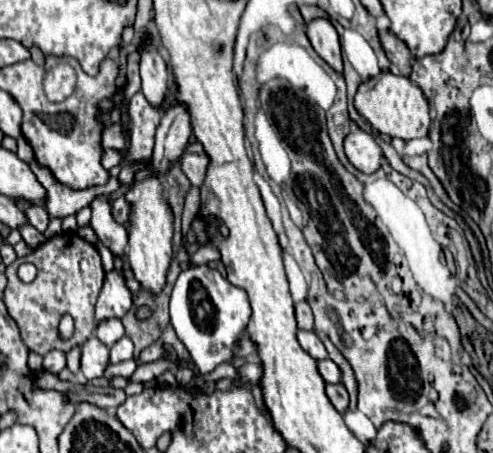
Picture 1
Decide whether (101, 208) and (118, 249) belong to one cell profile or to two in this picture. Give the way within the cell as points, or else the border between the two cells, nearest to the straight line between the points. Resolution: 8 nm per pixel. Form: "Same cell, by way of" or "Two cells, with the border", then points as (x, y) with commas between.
Same cell, by way of (108, 230)

